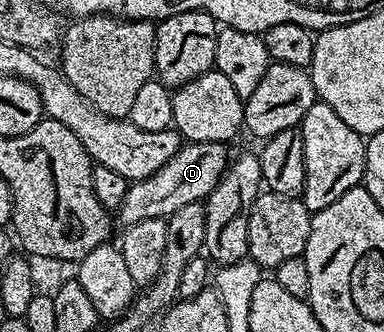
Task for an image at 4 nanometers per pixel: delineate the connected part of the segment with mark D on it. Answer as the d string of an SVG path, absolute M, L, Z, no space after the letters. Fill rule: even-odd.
M186 142L177 150L175 157L171 157L171 161L163 165L163 169L146 179L130 182L127 197L123 197L123 205L119 205L115 213L116 222L122 228L127 228L144 219L168 220L169 216L179 213L183 205L201 203L208 199L229 167L229 149L223 143Z

